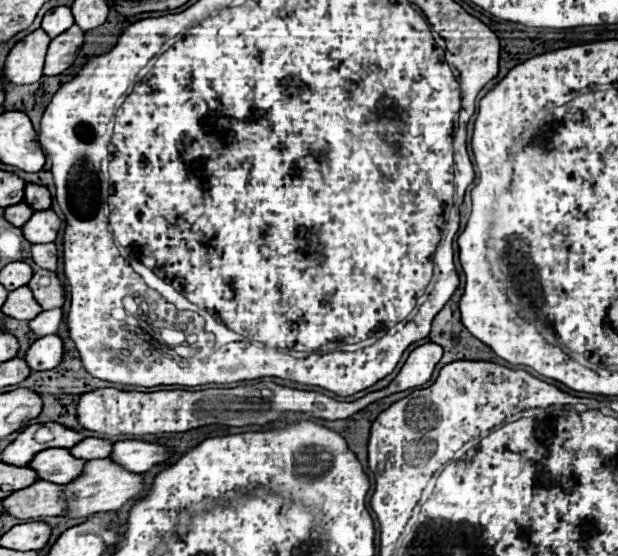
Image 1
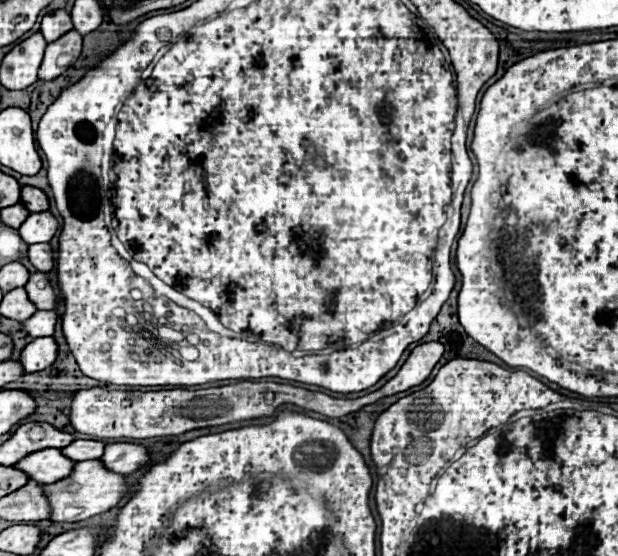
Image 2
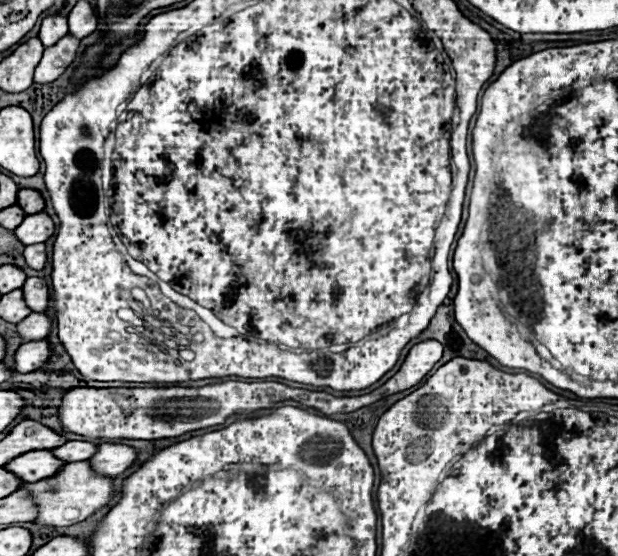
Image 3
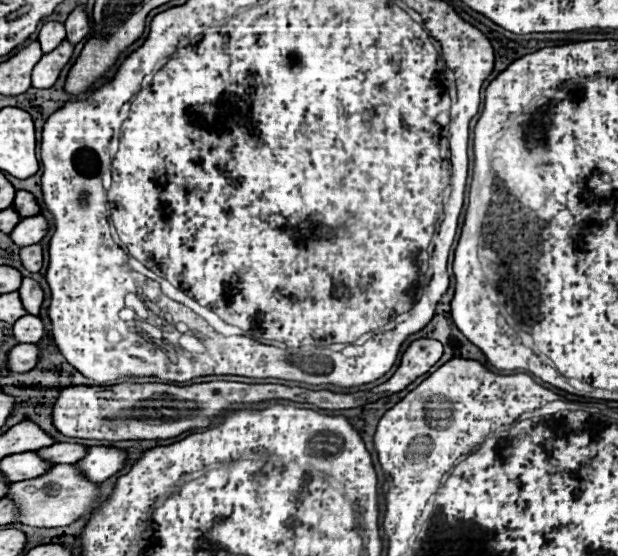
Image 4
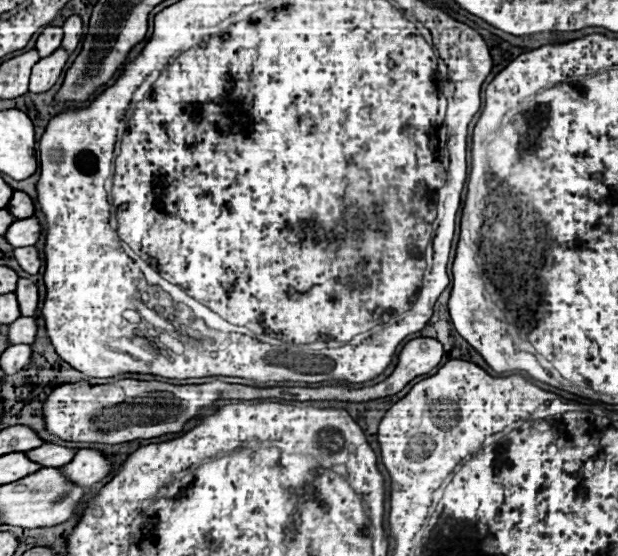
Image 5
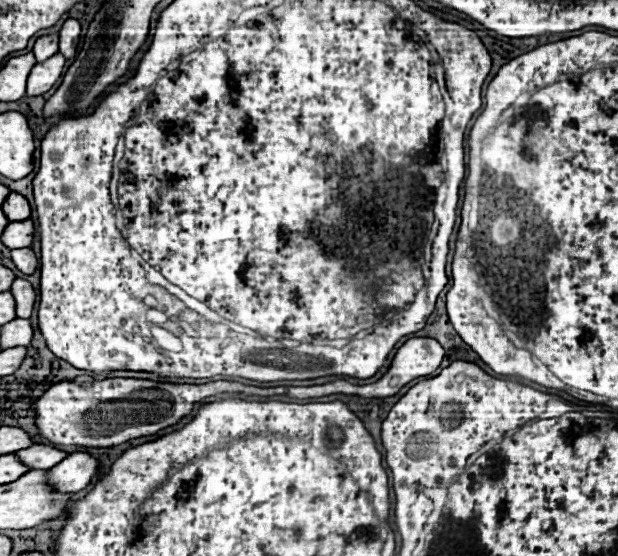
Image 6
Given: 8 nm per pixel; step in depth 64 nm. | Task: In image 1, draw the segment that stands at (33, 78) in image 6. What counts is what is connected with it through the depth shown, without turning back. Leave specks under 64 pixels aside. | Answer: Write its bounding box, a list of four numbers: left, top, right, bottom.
[44,24,84,76]

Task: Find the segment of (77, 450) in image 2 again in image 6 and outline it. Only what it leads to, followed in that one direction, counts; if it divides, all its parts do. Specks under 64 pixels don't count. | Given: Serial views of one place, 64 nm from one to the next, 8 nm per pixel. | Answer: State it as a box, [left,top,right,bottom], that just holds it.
[16,444,68,470]

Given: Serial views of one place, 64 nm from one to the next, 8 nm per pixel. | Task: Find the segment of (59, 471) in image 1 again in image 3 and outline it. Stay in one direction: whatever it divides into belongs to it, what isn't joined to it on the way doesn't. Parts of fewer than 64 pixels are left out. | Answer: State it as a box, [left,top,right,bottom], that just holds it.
[6,450,66,482]

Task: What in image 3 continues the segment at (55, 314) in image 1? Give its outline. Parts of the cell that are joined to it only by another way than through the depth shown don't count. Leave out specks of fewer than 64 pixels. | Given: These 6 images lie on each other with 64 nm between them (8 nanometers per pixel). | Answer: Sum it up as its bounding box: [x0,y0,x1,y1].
[18,312,52,342]

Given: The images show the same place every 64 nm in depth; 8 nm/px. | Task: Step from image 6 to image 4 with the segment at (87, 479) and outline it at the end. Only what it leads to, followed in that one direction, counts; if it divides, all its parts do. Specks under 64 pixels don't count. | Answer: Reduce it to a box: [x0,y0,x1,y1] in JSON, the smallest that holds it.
[78,446,128,482]

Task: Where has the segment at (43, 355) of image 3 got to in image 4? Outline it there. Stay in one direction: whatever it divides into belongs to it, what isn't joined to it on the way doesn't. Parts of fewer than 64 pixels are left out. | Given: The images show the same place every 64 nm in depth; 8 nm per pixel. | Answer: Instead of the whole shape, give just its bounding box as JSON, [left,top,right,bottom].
[8,344,40,374]

